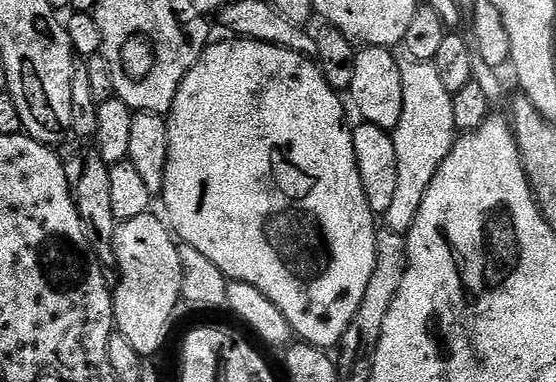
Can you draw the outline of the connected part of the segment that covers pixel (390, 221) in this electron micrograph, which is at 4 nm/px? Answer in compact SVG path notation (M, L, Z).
M401 62L403 80L403 116L391 133L395 144L395 160L399 160L399 181L391 208L383 216L384 225L391 232L408 235L413 221L423 204L423 196L429 191L431 180L439 172L443 160L453 151L453 144L459 137L455 128L453 95L444 86L434 63Z

